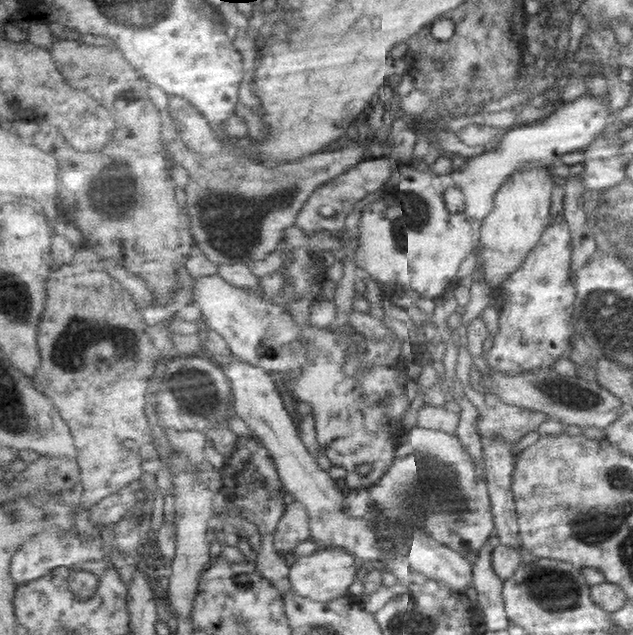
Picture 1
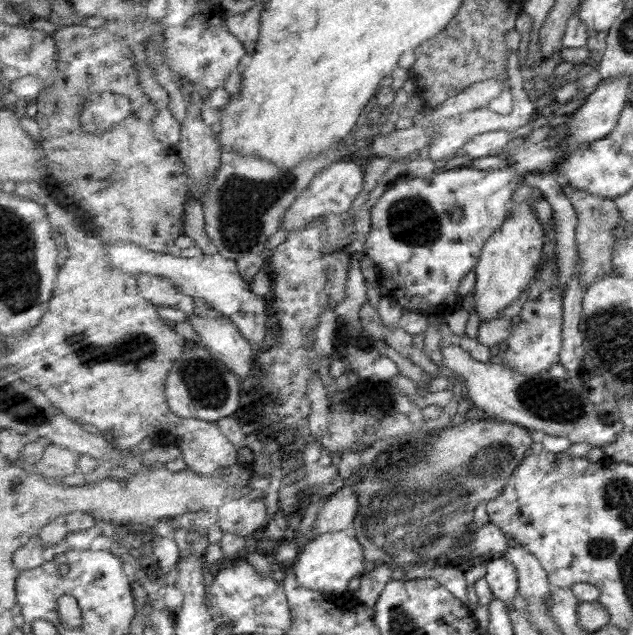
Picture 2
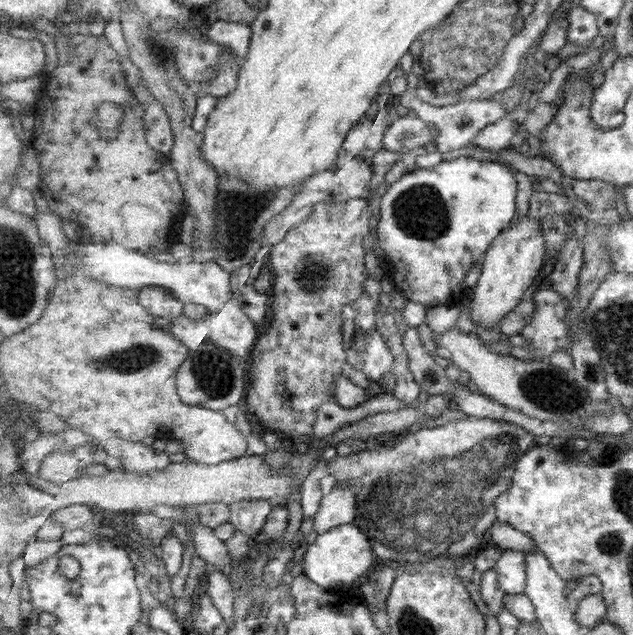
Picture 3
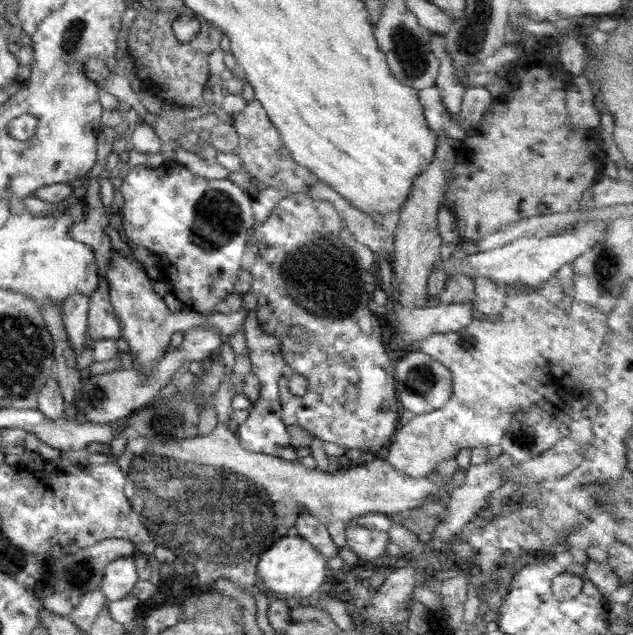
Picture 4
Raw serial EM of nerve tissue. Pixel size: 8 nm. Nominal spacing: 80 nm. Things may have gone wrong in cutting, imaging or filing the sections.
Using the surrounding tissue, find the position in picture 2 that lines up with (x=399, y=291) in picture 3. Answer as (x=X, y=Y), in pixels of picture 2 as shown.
(x=393, y=299)

